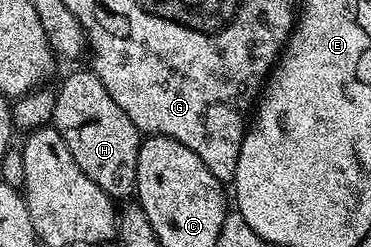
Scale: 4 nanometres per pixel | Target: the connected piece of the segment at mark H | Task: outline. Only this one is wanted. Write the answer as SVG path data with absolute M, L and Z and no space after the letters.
M93 71L74 72L62 85L57 85L56 110L52 126L64 138L64 146L72 150L76 166L107 192L111 198L126 196L136 189L136 158L143 142L136 125L104 90L104 82Z

